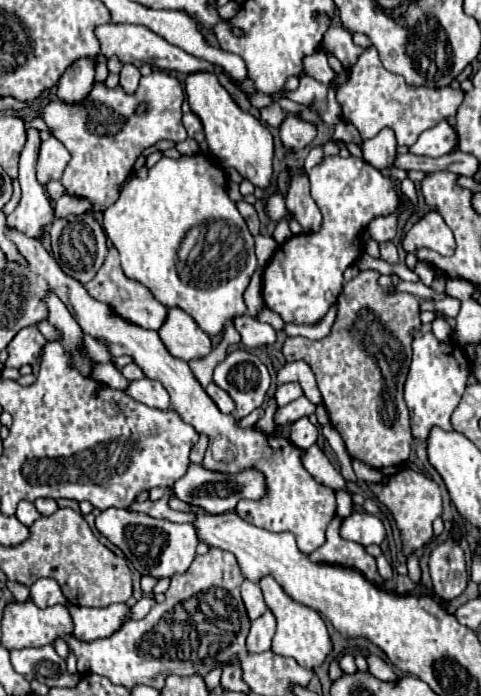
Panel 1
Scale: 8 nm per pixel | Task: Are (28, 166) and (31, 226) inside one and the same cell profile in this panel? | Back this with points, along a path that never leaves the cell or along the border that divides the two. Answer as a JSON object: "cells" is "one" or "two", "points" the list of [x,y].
{"cells":"one","points":[[33,196]]}

